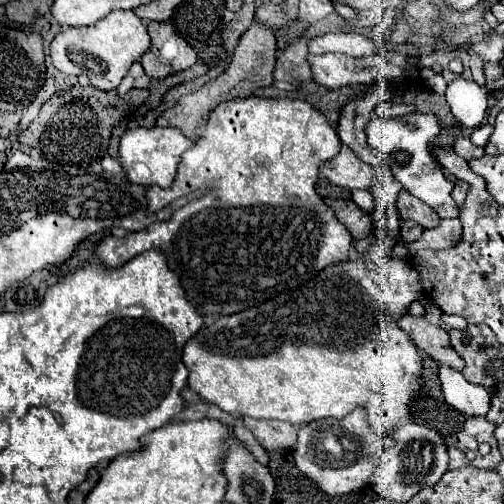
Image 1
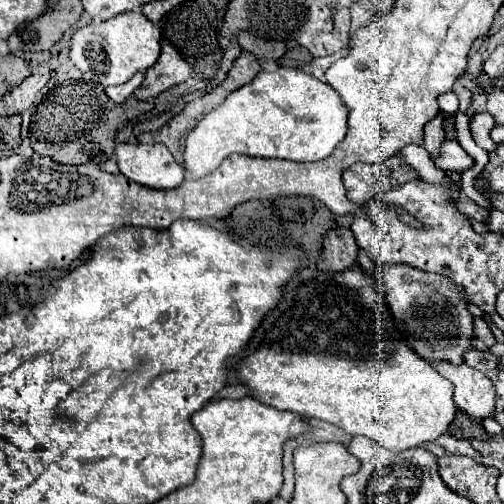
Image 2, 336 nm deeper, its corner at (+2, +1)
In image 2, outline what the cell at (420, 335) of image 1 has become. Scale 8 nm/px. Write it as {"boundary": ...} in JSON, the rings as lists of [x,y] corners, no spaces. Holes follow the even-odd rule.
{"boundary":[[[449,361],[433,363],[435,371],[455,385],[455,405],[473,419],[495,415],[495,389],[489,377],[469,365],[451,365]]]}

